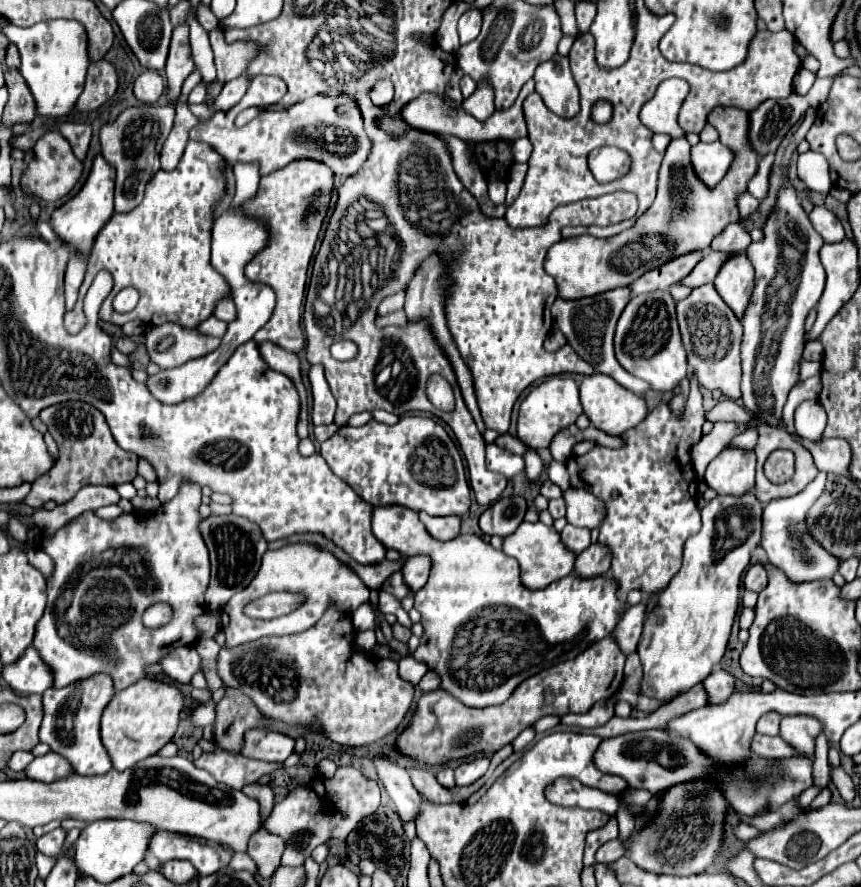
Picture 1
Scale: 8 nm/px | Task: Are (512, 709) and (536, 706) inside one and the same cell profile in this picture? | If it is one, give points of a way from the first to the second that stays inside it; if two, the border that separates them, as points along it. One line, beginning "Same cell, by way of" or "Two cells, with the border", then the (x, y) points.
Same cell, by way of (523, 699)

